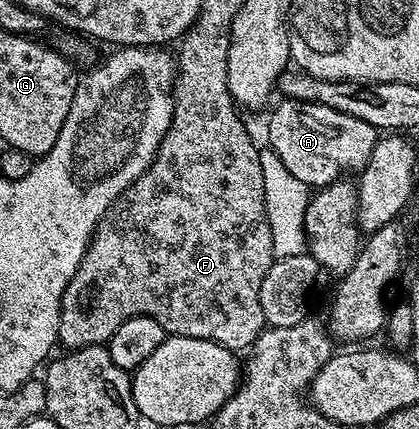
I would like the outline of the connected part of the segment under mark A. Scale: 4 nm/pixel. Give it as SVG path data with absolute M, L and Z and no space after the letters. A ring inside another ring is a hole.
M285 98L277 107L272 107L273 115L269 118L268 145L283 160L291 176L303 180L310 188L329 186L332 182L356 175L365 169L371 160L371 152L379 137L376 126L367 124L355 116L347 116L347 112L339 112L335 108L327 108L318 102L304 102L294 98Z

